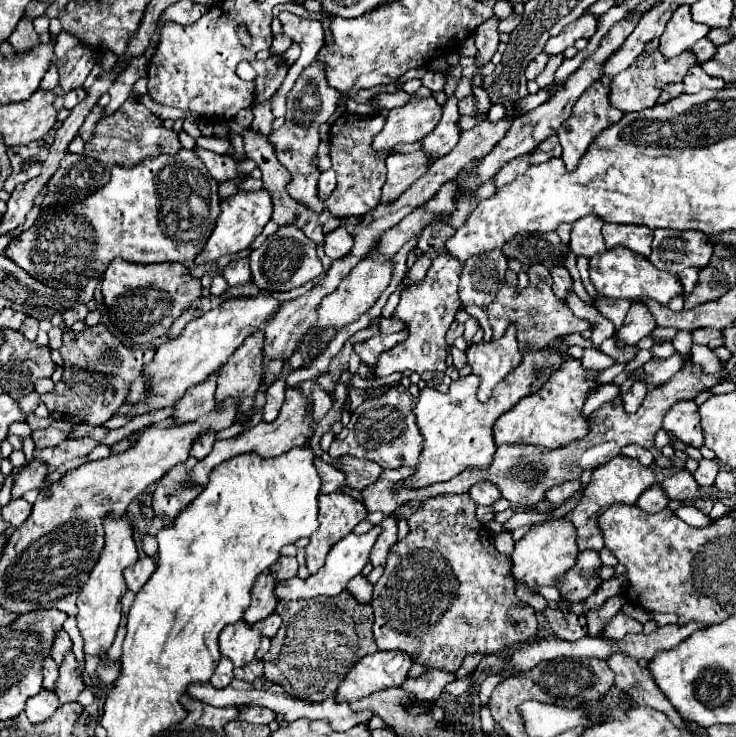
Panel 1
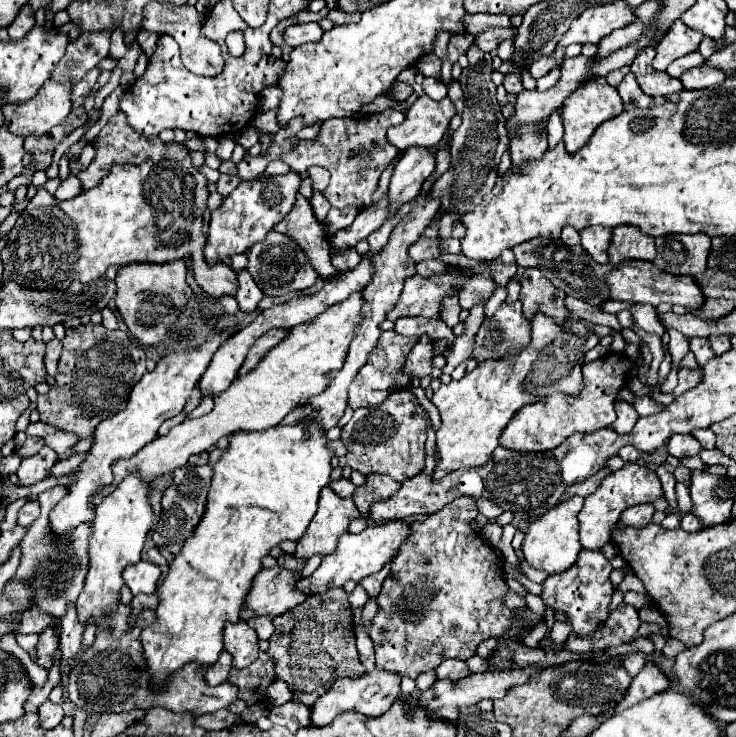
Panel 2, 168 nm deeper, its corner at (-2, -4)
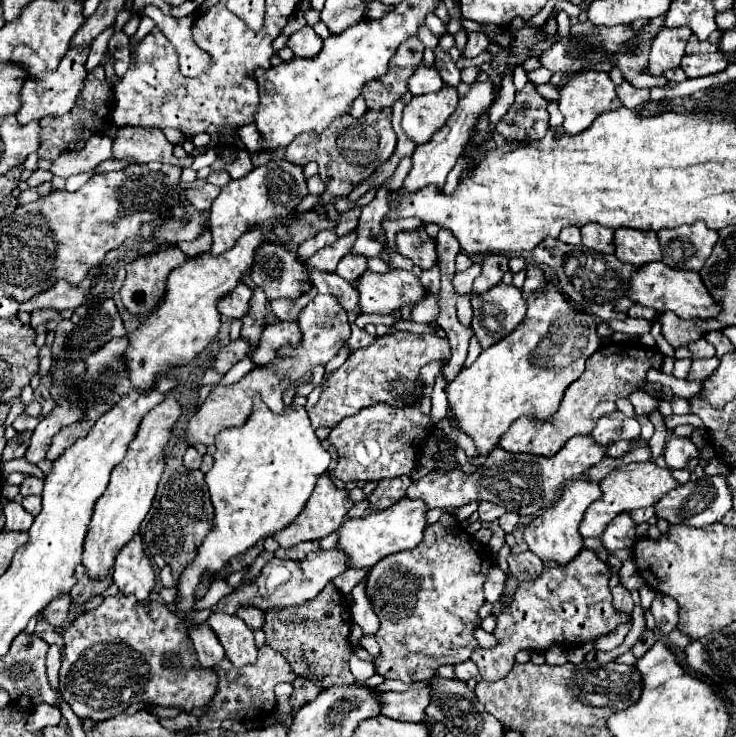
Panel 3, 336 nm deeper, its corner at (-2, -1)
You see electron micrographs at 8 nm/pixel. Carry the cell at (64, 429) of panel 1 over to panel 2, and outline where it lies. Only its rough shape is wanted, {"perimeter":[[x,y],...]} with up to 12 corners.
{"perimeter":[[27,436],[17,450],[21,456],[35,456],[45,446],[39,436]]}

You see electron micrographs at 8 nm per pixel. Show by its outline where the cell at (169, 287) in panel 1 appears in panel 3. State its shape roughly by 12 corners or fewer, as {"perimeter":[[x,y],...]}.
{"perimeter":[[171,247],[139,257],[121,287],[131,315],[163,297],[167,275],[187,257]]}

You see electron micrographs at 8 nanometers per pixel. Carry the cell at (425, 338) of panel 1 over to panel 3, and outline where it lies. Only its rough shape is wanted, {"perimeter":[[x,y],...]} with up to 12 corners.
{"perimeter":[[365,271],[363,313],[389,315],[427,291],[411,271]]}

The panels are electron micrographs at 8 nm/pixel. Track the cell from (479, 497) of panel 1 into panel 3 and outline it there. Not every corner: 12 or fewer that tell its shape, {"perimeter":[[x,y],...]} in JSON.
{"perimeter":[[481,501],[477,513],[479,521],[495,521],[505,509]]}

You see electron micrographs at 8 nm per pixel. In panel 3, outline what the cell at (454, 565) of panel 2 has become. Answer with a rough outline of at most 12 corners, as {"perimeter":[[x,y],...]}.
{"perimeter":[[453,511],[377,561],[377,673],[467,661],[493,559]]}

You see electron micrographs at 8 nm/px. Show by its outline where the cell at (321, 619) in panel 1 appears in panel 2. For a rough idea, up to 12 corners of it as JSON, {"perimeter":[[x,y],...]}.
{"perimeter":[[343,588],[277,616],[275,678],[311,708],[365,672]]}

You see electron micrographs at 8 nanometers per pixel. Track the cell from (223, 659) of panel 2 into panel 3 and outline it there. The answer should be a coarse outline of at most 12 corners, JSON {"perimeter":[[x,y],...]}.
{"perimeter":[[207,623],[195,625],[189,639],[203,667],[225,659]]}

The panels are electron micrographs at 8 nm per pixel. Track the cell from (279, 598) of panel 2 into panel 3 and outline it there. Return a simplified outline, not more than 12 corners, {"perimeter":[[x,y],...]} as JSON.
{"perimeter":[[339,547],[269,561],[223,597],[221,613],[305,603],[347,571]]}

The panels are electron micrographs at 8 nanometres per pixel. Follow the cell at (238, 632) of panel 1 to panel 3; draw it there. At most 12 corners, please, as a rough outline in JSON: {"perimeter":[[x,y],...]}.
{"perimeter":[[211,613],[207,625],[225,657],[257,659],[253,631],[235,615]]}

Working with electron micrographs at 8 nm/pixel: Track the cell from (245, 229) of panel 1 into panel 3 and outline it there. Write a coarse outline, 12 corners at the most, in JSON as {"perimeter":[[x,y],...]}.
{"perimeter":[[285,159],[229,181],[209,211],[211,253],[307,195]]}

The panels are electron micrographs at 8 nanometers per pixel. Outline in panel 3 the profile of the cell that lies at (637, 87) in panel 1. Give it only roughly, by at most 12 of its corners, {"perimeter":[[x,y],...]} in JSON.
{"perimeter":[[623,81],[617,87],[623,107],[633,109],[649,99],[649,89]]}

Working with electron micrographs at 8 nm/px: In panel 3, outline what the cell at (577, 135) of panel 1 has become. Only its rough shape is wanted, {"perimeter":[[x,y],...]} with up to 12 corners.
{"perimeter":[[583,71],[561,89],[569,135],[619,109],[609,73]]}

